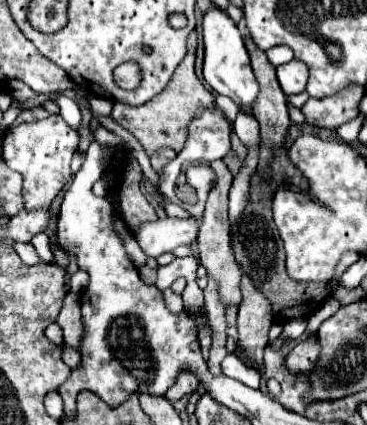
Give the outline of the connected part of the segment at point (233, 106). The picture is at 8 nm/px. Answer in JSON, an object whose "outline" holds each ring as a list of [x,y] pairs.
{"outline":[[[216,96],[216,104],[218,104],[218,108],[222,108],[222,112],[226,112],[226,116],[230,116],[230,120],[236,120],[238,112],[252,114],[252,110],[248,106],[238,106],[234,100],[230,100],[226,96]]]}

